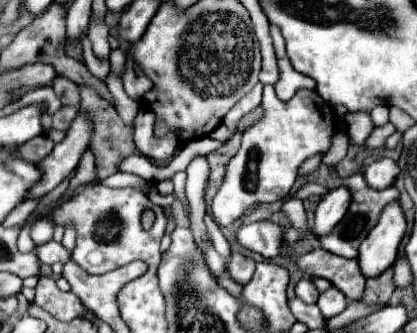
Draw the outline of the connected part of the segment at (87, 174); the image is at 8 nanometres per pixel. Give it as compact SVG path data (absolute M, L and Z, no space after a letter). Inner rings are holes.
M88 148L87 152L85 152L85 154L83 154L81 157L75 176L70 180L65 194L67 197L71 196L74 193L75 189L80 185L94 181L100 182L96 176L94 163L95 158L91 152L91 148Z

